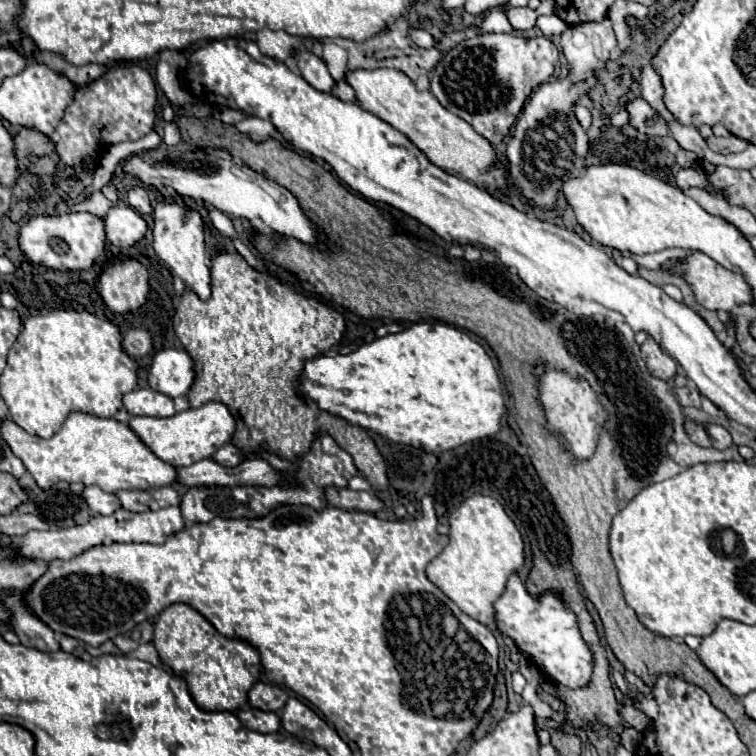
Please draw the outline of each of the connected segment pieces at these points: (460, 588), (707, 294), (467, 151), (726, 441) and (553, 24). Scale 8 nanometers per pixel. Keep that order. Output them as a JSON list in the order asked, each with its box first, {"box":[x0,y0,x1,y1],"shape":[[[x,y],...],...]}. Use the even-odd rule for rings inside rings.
[{"box":[427,496,525,632],"shape":[[[471,496],[449,516],[449,544],[427,566],[427,578],[441,588],[467,616],[497,632],[493,604],[505,592],[507,580],[525,566],[521,532],[503,506],[491,496]]]},{"box":[663,252,753,312],"shape":[[[693,252],[687,256],[687,260],[683,264],[677,264],[675,260],[667,262],[663,266],[669,274],[681,274],[687,284],[693,288],[693,294],[697,298],[697,302],[701,306],[705,306],[707,310],[717,310],[717,312],[731,312],[731,308],[741,306],[741,304],[751,304],[753,302],[753,290],[751,286],[745,282],[743,276],[723,268],[719,262],[715,262],[713,258],[709,258],[703,252]]]},{"box":[347,68,509,192],"shape":[[[391,68],[357,70],[357,72],[347,74],[347,82],[355,90],[357,100],[363,104],[365,110],[373,112],[375,116],[391,124],[395,130],[405,134],[439,168],[457,172],[465,180],[489,192],[509,188],[507,170],[503,168],[503,164],[497,162],[497,154],[493,146],[489,144],[489,140],[477,134],[469,122],[445,110],[429,90],[423,90],[423,92],[415,90],[413,82],[403,72],[397,72]]]},{"box":[705,424,731,450],"shape":[[[705,424],[705,430],[707,430],[707,434],[709,434],[709,438],[711,438],[711,442],[713,442],[713,446],[717,450],[723,450],[723,448],[727,448],[731,444],[731,436],[723,426]]]},{"box":[536,14,567,38],"shape":[[[551,14],[551,16],[539,16],[536,25],[543,32],[543,36],[547,36],[547,38],[559,36],[567,28],[565,22],[559,16],[555,16],[555,14]]]}]

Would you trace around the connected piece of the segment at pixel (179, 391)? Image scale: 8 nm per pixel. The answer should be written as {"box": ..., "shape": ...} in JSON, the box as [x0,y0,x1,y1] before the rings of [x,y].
{"box":[149,350,195,398],"shape":[[[161,350],[153,356],[149,370],[149,386],[165,392],[169,398],[187,396],[195,384],[195,362],[185,350]]]}

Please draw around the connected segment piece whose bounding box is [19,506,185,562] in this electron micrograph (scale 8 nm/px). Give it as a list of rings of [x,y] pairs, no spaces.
[[[177,506],[161,508],[161,510],[149,510],[143,514],[133,514],[123,508],[113,512],[111,516],[95,516],[85,526],[75,528],[63,528],[57,532],[39,532],[31,530],[25,534],[23,542],[19,544],[23,556],[33,556],[33,560],[45,560],[51,562],[55,558],[69,560],[79,556],[81,552],[97,546],[97,544],[111,544],[111,542],[149,542],[149,544],[165,544],[165,540],[185,528],[185,518]]]

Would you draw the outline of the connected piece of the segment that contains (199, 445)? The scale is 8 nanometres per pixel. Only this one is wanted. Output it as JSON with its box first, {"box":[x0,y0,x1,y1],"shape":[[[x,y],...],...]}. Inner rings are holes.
{"box":[129,402,235,468],"shape":[[[207,402],[201,408],[189,408],[169,418],[149,418],[135,416],[129,426],[145,442],[145,446],[159,456],[163,462],[183,468],[191,466],[203,458],[211,458],[223,444],[227,444],[235,432],[235,416],[221,402]]]}

